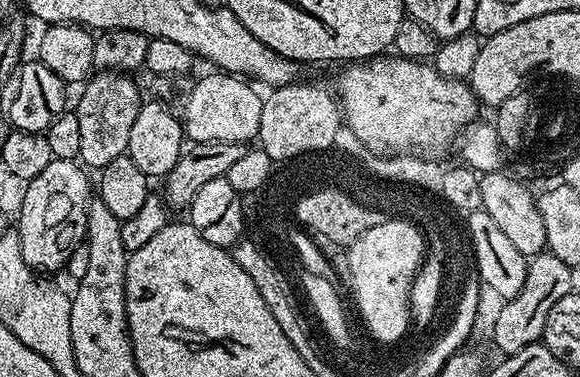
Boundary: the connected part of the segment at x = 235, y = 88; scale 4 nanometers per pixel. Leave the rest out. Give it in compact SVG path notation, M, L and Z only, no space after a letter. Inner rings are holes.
M212 70L209 76L202 77L189 90L188 101L184 104L184 112L182 111L185 137L192 144L202 142L243 144L255 141L260 135L264 102L261 93L256 93L251 86L253 87L247 79L219 70Z

